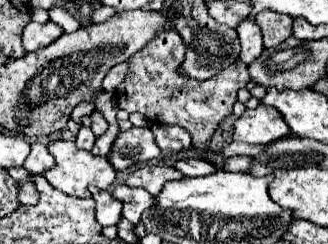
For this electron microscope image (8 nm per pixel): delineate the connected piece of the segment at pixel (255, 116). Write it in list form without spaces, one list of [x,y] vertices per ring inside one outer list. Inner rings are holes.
[[[260,103],[256,109],[246,109],[236,121],[232,139],[244,141],[252,145],[266,145],[280,137],[286,137],[290,133],[288,125],[282,121],[280,113],[264,103]]]

